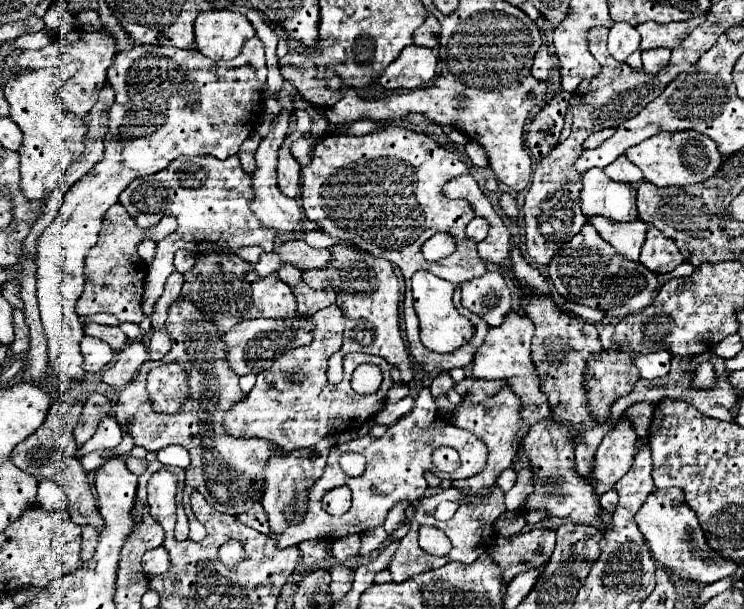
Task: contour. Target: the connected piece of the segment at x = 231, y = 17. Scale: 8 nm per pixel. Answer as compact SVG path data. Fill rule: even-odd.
M203 11L195 19L195 43L197 49L213 59L227 61L241 53L245 41L255 37L255 29L249 19L233 11Z

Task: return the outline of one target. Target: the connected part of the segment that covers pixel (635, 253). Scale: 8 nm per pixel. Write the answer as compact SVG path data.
M593 217L591 225L597 229L603 241L607 241L621 257L629 261L639 261L639 253L645 241L647 223L637 219L633 223L623 223L623 227L615 227L613 221L605 217Z

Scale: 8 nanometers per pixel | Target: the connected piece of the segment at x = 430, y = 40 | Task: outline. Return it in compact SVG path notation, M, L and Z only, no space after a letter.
M427 13L427 19L425 23L413 33L413 41L421 47L429 47L433 49L437 45L437 39L439 39L439 21L433 13Z

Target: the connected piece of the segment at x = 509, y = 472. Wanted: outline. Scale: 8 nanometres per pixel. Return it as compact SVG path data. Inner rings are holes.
M509 467L509 469L505 469L505 471L499 475L497 485L501 487L501 491L503 491L503 493L507 493L507 491L515 485L515 479L517 479L517 473L515 473L515 469L513 469L513 467Z

